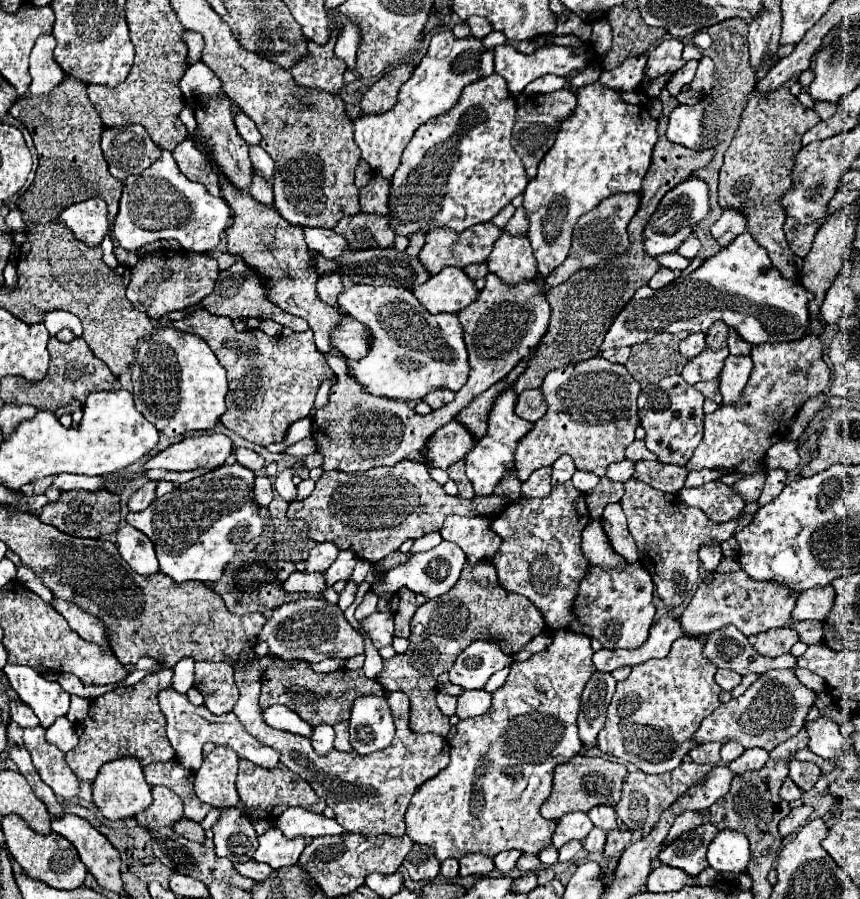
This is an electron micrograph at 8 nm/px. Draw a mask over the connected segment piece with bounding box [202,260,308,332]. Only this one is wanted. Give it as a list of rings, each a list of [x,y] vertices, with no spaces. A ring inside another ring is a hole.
[[[236,260],[230,268],[222,270],[218,280],[216,280],[216,286],[214,286],[214,292],[210,296],[206,296],[202,300],[202,306],[212,312],[212,314],[218,314],[218,316],[228,316],[232,320],[236,318],[258,318],[258,320],[274,320],[282,326],[288,326],[292,328],[294,332],[304,332],[308,330],[308,324],[306,320],[294,316],[294,314],[288,314],[284,312],[282,308],[278,308],[274,302],[268,300],[268,288],[266,288],[266,282],[262,280],[262,276],[258,272],[254,272],[254,268],[250,268],[246,262],[242,260]]]

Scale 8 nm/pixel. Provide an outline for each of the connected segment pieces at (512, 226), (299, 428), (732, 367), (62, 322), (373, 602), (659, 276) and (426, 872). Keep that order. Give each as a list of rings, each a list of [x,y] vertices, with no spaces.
[[[524,208],[516,210],[516,214],[512,216],[512,220],[506,224],[506,230],[510,234],[526,234],[526,230],[528,230],[528,218],[526,218]]]
[[[302,418],[294,424],[290,424],[290,428],[286,430],[286,436],[282,442],[276,442],[276,444],[270,444],[266,446],[270,452],[284,452],[286,448],[290,448],[290,444],[296,444],[300,440],[304,440],[306,436],[310,436],[310,424],[312,420],[310,418]]]
[[[728,356],[720,372],[720,394],[726,404],[736,404],[742,398],[744,386],[752,372],[750,356]]]
[[[52,310],[52,312],[46,312],[44,324],[46,324],[50,336],[54,336],[56,332],[60,332],[62,328],[70,328],[76,338],[82,336],[82,324],[80,324],[80,320],[78,320],[74,314],[66,312],[66,310]]]
[[[368,592],[362,600],[362,604],[356,608],[356,620],[364,620],[366,616],[370,616],[374,610],[378,610],[378,594],[376,592]]]
[[[660,268],[660,270],[658,270],[658,272],[656,272],[652,278],[650,278],[648,286],[650,286],[650,288],[654,288],[654,290],[658,290],[658,288],[662,288],[662,286],[670,284],[674,278],[676,278],[676,272],[674,272],[674,270]]]
[[[414,844],[414,848],[408,852],[404,868],[416,882],[418,880],[432,882],[440,874],[440,862],[436,860],[434,850],[430,846],[420,846],[420,844]]]

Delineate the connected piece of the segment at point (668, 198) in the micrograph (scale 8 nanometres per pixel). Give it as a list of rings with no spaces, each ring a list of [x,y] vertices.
[[[690,176],[688,180],[680,182],[670,192],[666,192],[644,228],[644,250],[650,256],[660,256],[678,250],[678,246],[692,234],[692,226],[698,224],[698,220],[702,220],[710,210],[708,198],[708,184],[704,180],[698,180],[696,176]]]

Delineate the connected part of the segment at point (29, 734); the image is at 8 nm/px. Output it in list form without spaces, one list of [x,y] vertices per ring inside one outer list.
[[[42,726],[24,730],[24,746],[32,756],[40,778],[54,790],[58,798],[70,800],[80,792],[78,780],[64,760],[64,752],[46,742]]]

